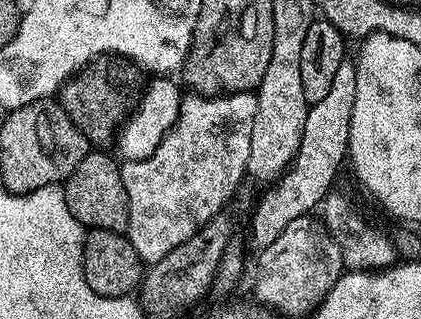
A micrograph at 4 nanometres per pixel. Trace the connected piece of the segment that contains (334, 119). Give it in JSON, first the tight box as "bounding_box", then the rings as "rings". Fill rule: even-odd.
{"bounding_box":[252,60,358,248],"rings":[[[346,60],[338,64],[338,73],[334,76],[334,81],[330,83],[330,88],[322,100],[311,103],[306,116],[306,124],[302,128],[302,140],[298,144],[298,152],[294,156],[291,166],[280,175],[278,181],[271,187],[272,190],[260,202],[260,207],[256,210],[256,215],[252,218],[252,238],[257,242],[257,247],[263,248],[274,244],[278,236],[282,236],[282,228],[290,224],[290,220],[311,215],[312,210],[321,205],[324,197],[333,189],[332,181],[336,178],[336,173],[340,170],[340,165],[345,165],[348,158],[348,141],[350,140],[350,116],[354,112],[354,92],[358,92],[358,76],[356,75],[356,63]]]}

